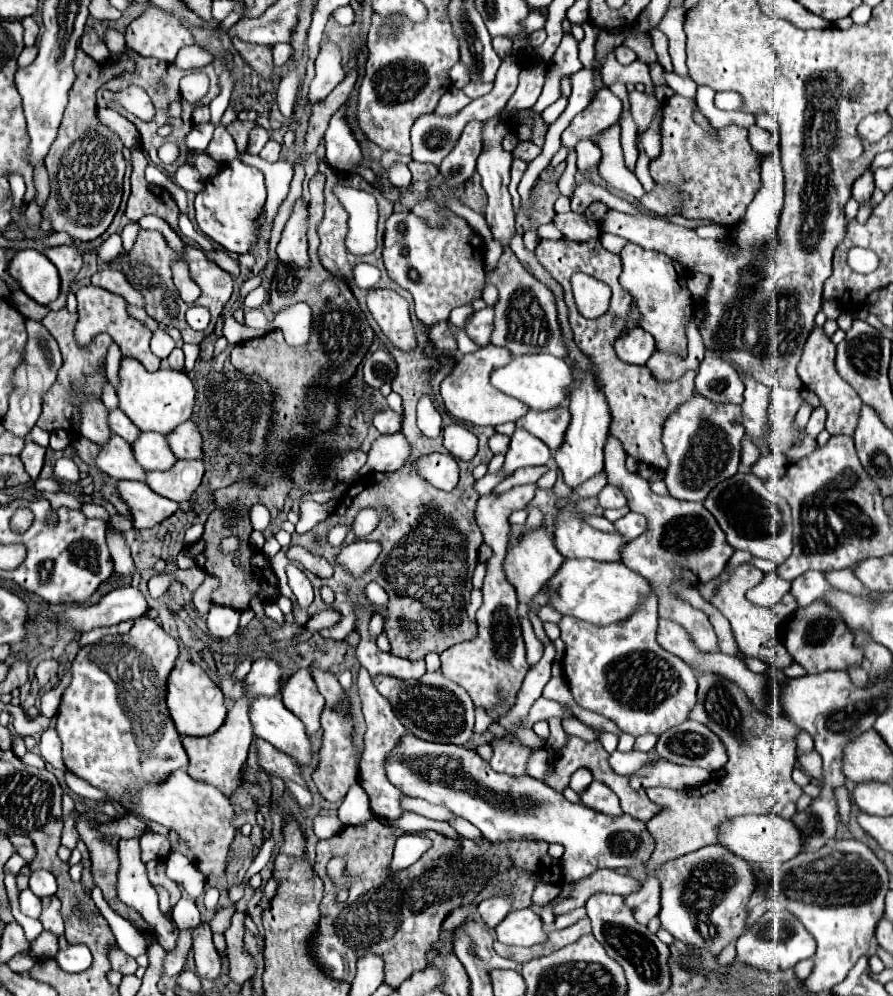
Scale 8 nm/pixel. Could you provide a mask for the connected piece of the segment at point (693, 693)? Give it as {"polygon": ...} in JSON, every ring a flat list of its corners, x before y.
{"polygon":[[651,586,651,594,645,596,645,602,639,602,637,612,625,622,615,622,609,626,593,626,581,618,563,616,559,622,561,640,565,642,565,656,561,662,563,674,567,674,567,688,573,694,575,702,591,712,603,714,605,718,617,722,617,726,631,734,655,734,661,736,665,730,685,722,689,712,697,702,697,678,693,670,677,656,663,650,655,640,657,630,657,592]]}

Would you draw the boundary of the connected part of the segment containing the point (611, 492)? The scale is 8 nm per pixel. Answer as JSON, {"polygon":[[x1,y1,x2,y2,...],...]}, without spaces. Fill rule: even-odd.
{"polygon":[[607,484,599,494,599,504,603,508,623,508,627,502,625,502,625,496,621,494,621,490]]}

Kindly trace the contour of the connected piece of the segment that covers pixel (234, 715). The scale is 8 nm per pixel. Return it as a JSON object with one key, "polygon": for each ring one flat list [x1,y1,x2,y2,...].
{"polygon":[[241,698,231,706,225,724,215,734,205,736,205,738,189,738,189,736,183,738,183,748,189,756,187,772,197,780,211,782,227,798,231,798,241,788,241,782,243,782,241,770,243,770,243,764,247,760,251,740,253,740,253,728,249,722,249,708,247,708,247,700]]}

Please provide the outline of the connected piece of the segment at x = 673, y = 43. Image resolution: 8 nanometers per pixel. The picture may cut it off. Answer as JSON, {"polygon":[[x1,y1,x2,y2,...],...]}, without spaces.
{"polygon":[[685,6,669,8,659,22,659,28,669,38,669,54,673,60,673,72,679,76,687,76,685,66,685,32,683,32,683,20,685,20]]}

